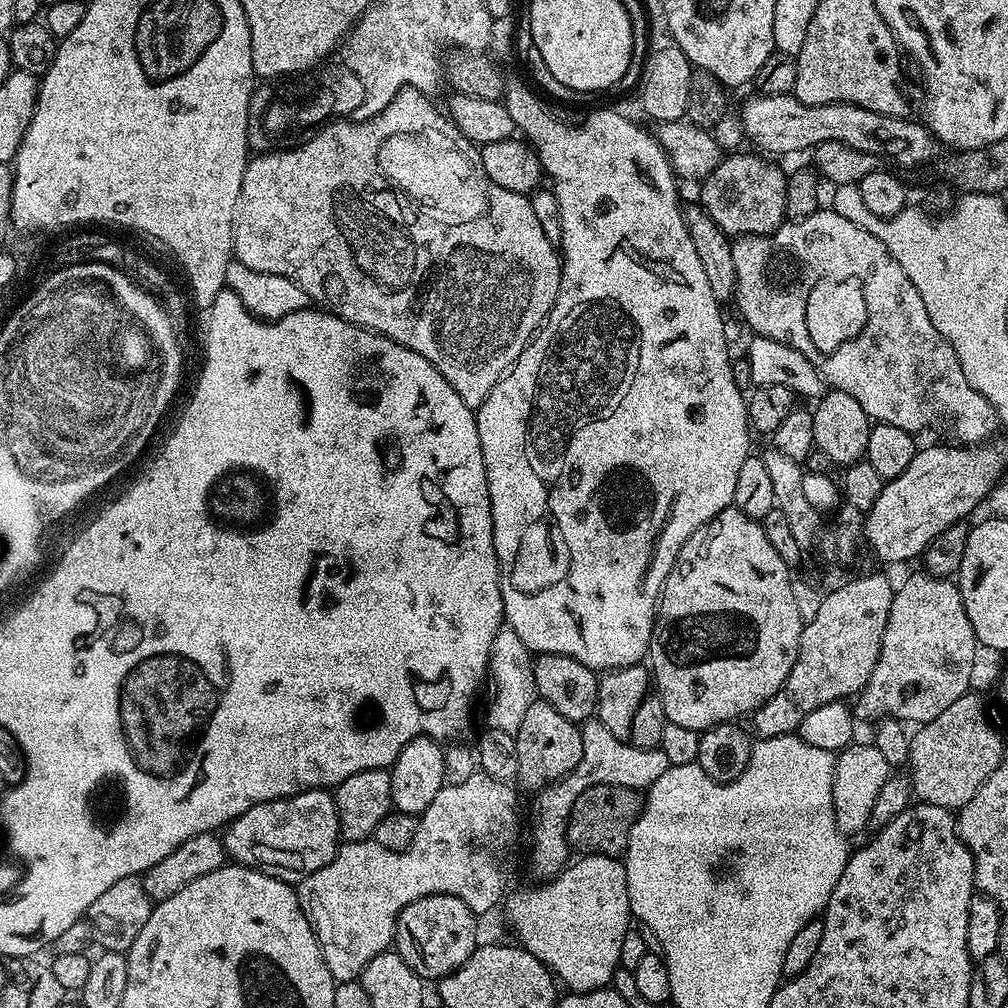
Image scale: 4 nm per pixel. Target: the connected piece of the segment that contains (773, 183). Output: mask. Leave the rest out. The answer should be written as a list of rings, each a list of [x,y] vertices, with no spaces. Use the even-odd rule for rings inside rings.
[[[745,150],[725,155],[699,185],[699,203],[729,237],[769,236],[786,220],[788,176],[776,163],[763,155],[751,156]],[[764,159],[764,160],[763,160]],[[769,160],[769,161],[768,161]]]

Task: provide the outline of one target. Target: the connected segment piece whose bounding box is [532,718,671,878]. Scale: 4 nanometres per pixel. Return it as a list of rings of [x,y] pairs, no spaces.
[[[595,718],[585,720],[581,725],[580,733],[582,734],[582,758],[579,759],[578,766],[560,777],[560,779],[556,779],[555,782],[539,789],[535,795],[537,798],[536,812],[534,814],[534,830],[532,832],[532,866],[538,875],[544,876],[540,878],[555,876],[557,873],[563,871],[563,868],[569,861],[568,818],[572,812],[574,802],[581,796],[582,791],[594,785],[622,785],[627,788],[646,790],[666,772],[668,767],[671,767],[664,751],[659,748],[634,747],[630,742],[616,738],[614,734],[611,734],[610,730],[606,729],[606,726],[601,724],[600,720]]]

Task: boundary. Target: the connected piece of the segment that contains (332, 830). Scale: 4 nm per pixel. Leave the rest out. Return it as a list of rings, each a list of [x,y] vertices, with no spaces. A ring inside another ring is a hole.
[[[311,788],[293,796],[283,796],[281,800],[271,800],[250,806],[246,814],[231,821],[223,833],[224,851],[237,864],[245,868],[253,868],[265,872],[279,880],[299,882],[304,880],[314,870],[322,870],[336,856],[336,850],[342,843],[340,823],[336,813],[336,798],[329,789]]]

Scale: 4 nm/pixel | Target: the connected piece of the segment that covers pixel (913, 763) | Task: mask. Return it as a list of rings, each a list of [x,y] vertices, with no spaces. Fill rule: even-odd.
[[[972,690],[915,731],[910,736],[906,772],[912,782],[912,795],[921,804],[949,810],[966,806],[978,794],[978,786],[998,770],[998,762],[1006,754],[1004,740],[988,717],[983,698],[975,696]]]

